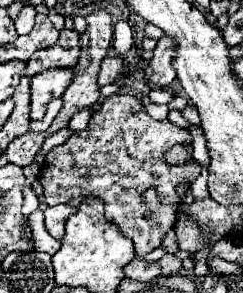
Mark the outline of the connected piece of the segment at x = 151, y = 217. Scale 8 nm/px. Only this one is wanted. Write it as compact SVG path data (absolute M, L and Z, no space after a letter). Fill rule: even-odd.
M114 93L108 97L84 131L74 133L66 143L54 147L44 165L40 167L40 183L44 187L44 201L48 205L66 203L78 207L84 197L98 197L104 201L104 215L114 223L122 235L132 239L136 255L142 257L162 243L162 235L174 227L176 205L182 203L176 195L176 185L182 181L194 181L200 175L200 165L172 167L164 161L164 151L174 143L192 143L186 129L172 125L168 119L152 119L144 105L126 93ZM148 185L158 187L162 197L160 211L148 211L140 195Z

